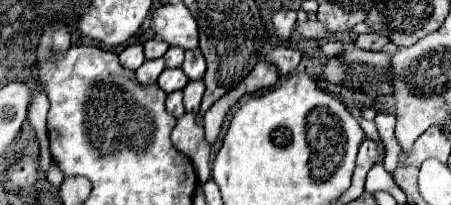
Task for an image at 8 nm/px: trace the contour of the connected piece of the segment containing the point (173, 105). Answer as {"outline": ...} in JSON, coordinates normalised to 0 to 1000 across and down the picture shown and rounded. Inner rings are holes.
{"outline":[[[381,449],[373,478],[368,478],[368,537],[386,566],[386,576],[399,576],[408,556],[408,517],[404,517],[404,449]]]}

